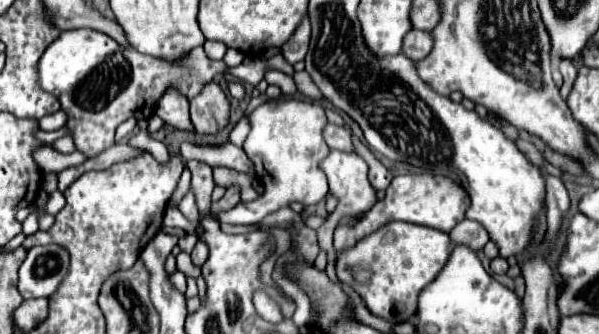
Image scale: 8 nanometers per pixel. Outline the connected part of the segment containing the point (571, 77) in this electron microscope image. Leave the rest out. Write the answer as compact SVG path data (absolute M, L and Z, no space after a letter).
M565 60L565 62L561 62L561 64L559 64L559 70L561 70L561 74L563 74L561 98L563 98L563 100L567 100L567 96L571 94L573 82L575 82L575 78L577 78L577 70L575 70L575 66L573 66L573 62L571 62L571 60Z

